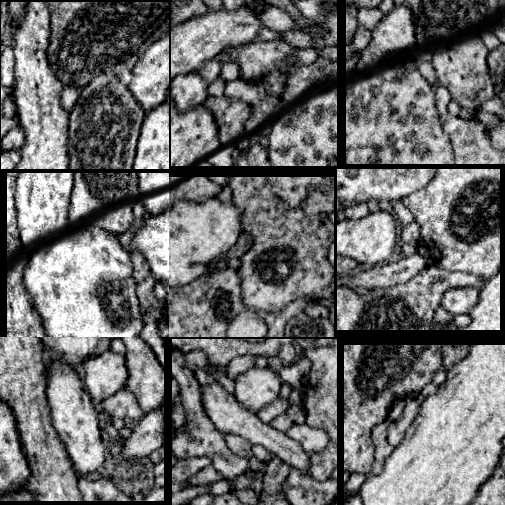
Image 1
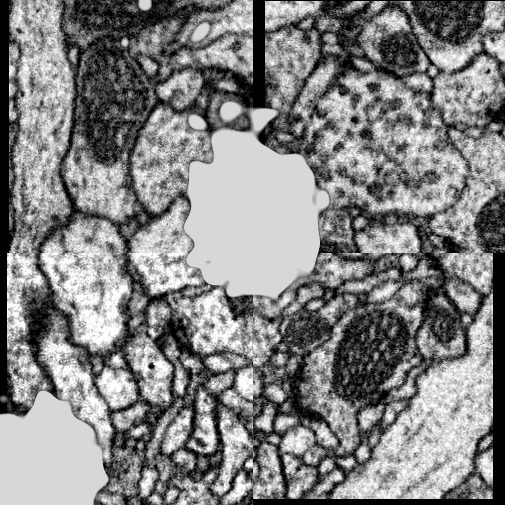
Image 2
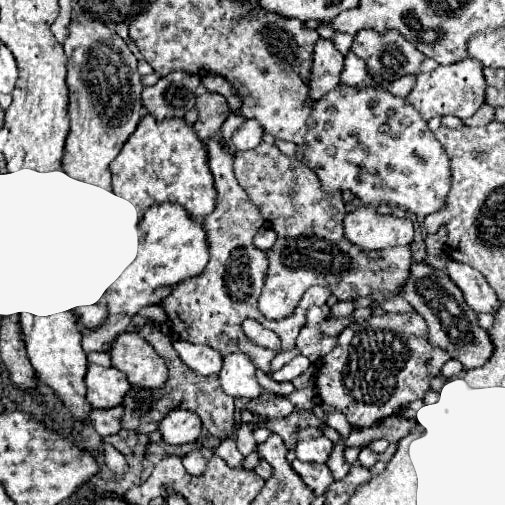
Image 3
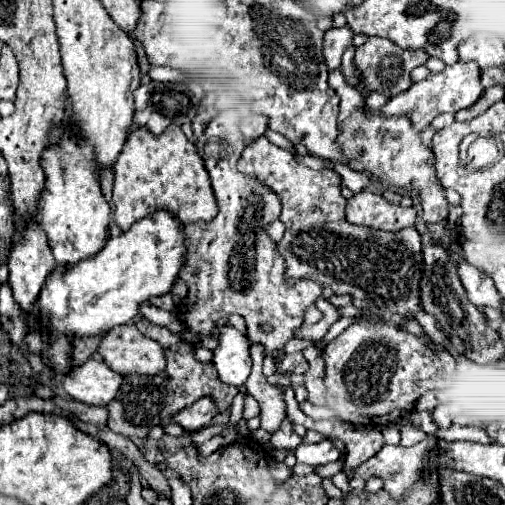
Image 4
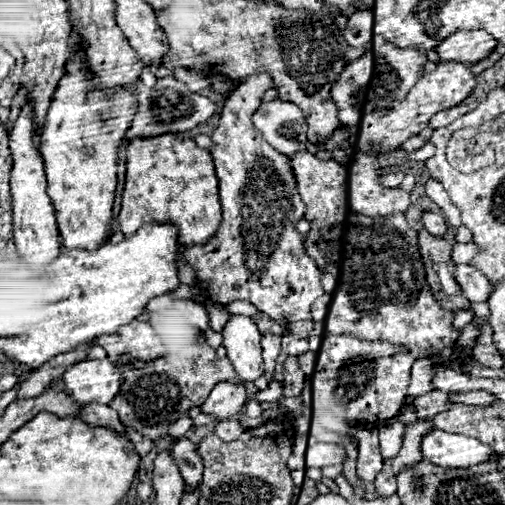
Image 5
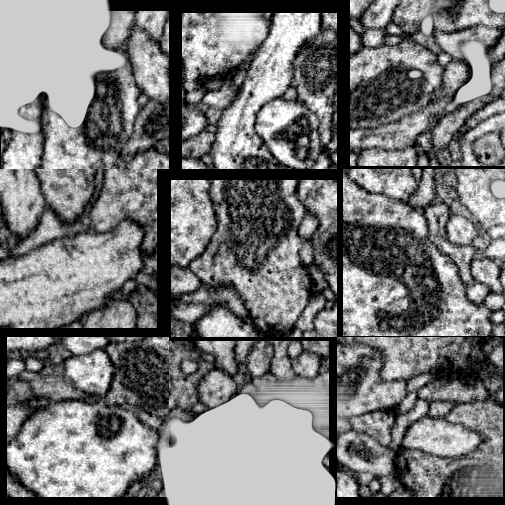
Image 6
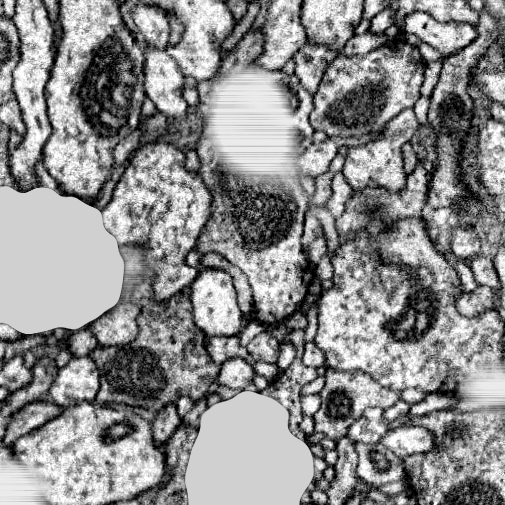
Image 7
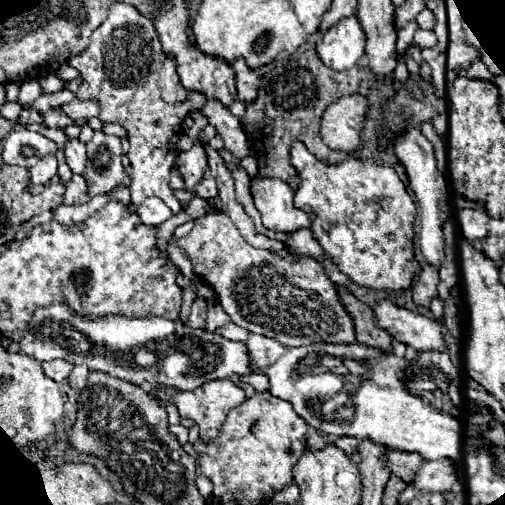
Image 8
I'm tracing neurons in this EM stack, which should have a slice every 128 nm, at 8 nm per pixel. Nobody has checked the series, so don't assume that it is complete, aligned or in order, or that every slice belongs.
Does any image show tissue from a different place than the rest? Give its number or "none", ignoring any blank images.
none

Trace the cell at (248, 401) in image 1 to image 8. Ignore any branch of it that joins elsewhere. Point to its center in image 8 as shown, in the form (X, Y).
(273, 199)

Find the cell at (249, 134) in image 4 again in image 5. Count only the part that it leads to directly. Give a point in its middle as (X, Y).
(281, 123)

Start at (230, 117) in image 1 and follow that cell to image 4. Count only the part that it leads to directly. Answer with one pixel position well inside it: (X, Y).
(207, 113)

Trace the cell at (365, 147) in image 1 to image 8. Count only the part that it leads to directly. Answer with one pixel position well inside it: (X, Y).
(77, 377)

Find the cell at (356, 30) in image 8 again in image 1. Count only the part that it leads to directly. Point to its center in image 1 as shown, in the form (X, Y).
(106, 374)

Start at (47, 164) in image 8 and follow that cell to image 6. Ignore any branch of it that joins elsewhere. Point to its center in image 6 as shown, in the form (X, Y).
(438, 437)

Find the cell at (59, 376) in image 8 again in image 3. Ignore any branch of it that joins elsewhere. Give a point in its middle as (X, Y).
(481, 299)

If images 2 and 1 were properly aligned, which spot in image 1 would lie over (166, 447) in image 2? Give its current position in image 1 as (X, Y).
(151, 434)

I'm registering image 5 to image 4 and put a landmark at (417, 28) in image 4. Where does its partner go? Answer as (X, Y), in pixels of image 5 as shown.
(410, 27)

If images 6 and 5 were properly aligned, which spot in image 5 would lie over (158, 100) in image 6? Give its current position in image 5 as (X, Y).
(164, 91)

